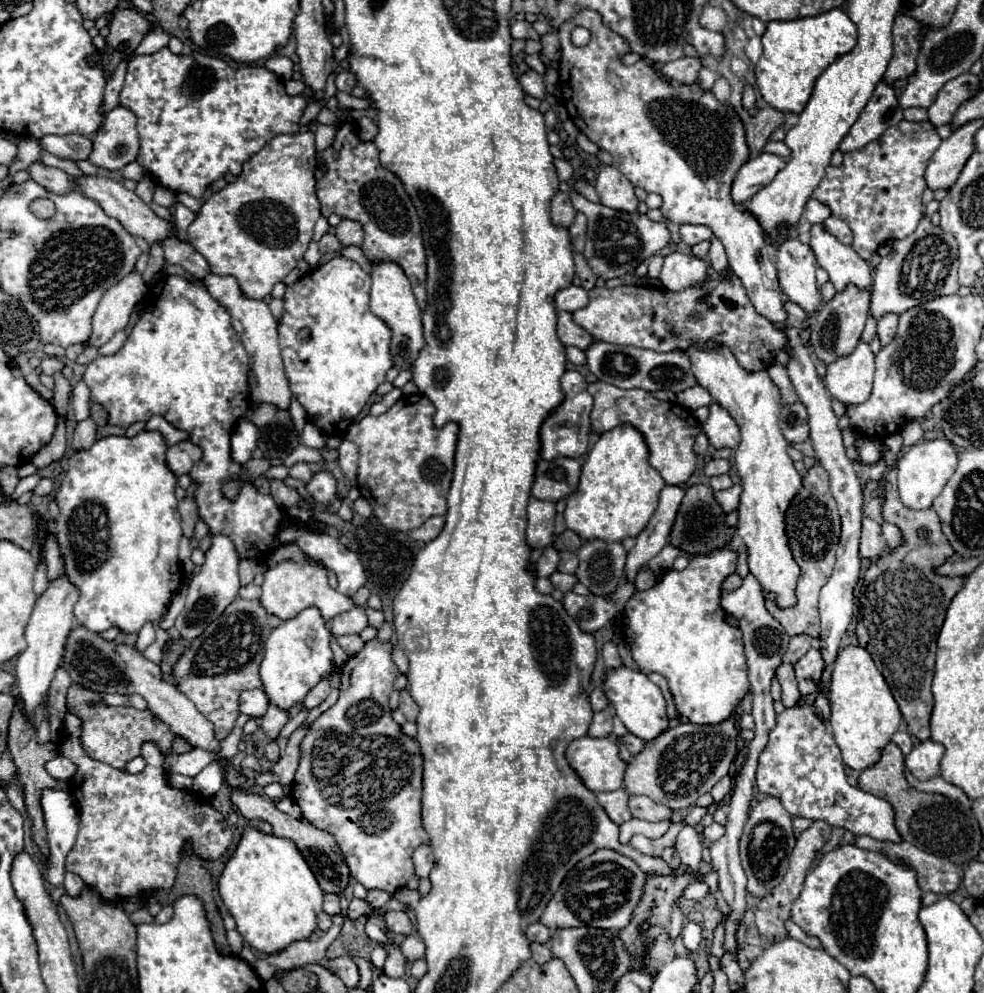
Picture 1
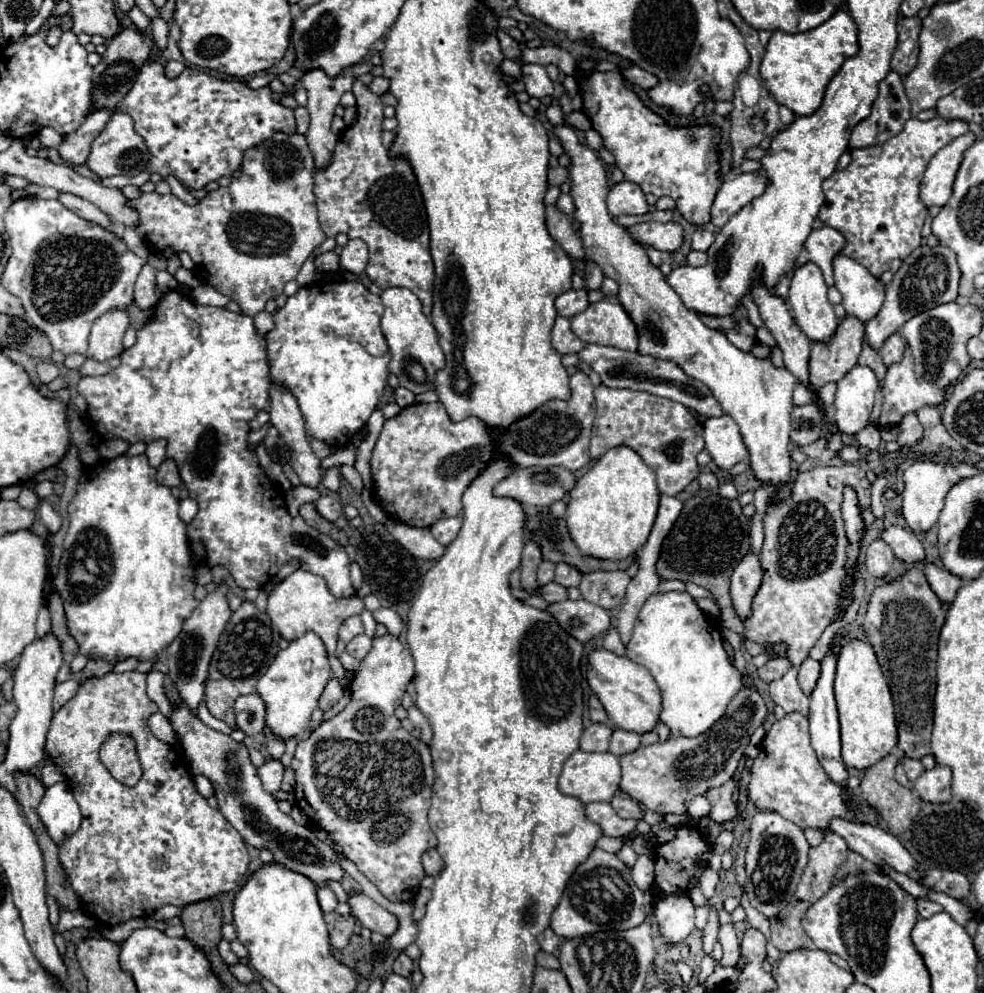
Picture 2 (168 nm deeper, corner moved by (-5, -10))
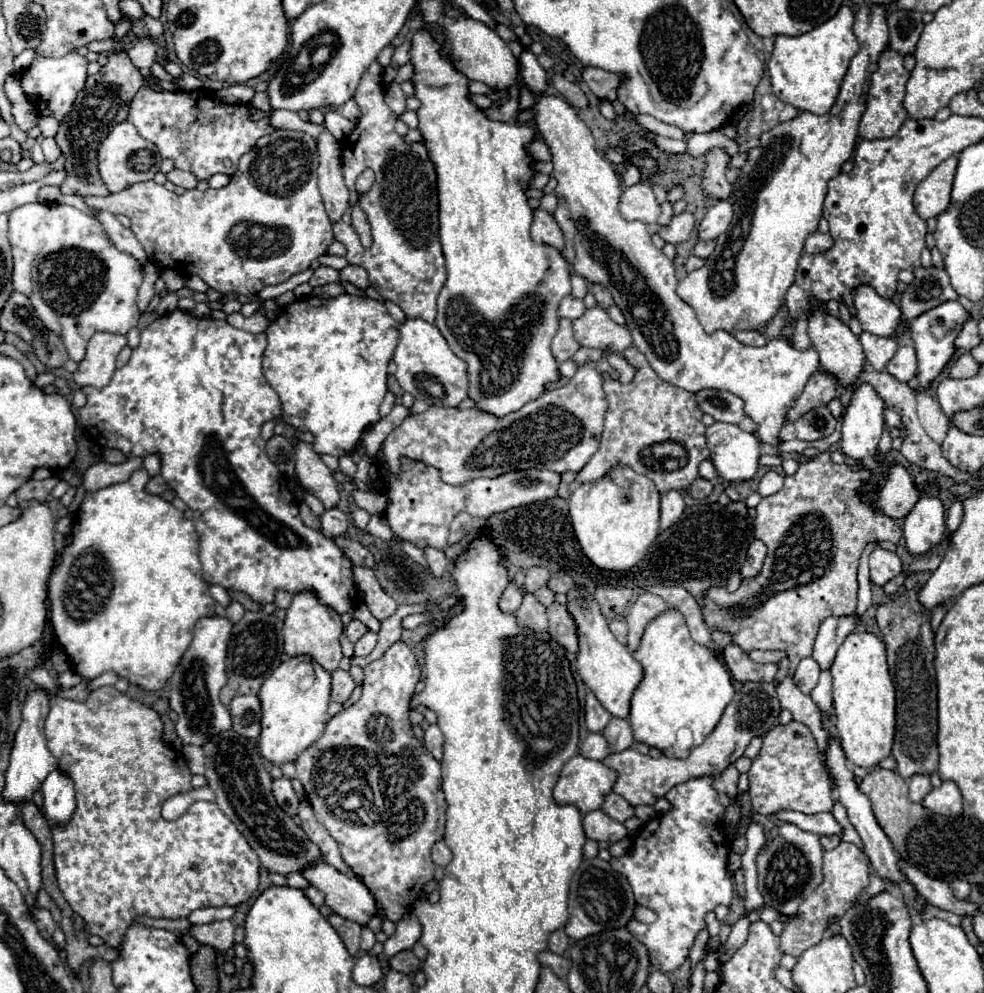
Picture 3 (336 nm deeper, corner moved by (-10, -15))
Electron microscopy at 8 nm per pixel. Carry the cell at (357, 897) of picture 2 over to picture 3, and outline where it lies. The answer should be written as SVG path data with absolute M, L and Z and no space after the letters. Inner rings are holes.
M319 862L303 870L303 876L321 892L325 892L325 904L339 916L367 926L373 916L377 916L375 898L355 878L337 872L327 862Z

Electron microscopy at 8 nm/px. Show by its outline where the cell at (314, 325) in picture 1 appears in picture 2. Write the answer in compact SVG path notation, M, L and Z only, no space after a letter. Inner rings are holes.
M314 283L288 297L286 305L274 313L274 329L266 333L270 381L286 387L296 397L306 421L306 431L334 449L346 447L366 425L388 385L390 349L380 331L382 311L382 299L372 295L362 283Z

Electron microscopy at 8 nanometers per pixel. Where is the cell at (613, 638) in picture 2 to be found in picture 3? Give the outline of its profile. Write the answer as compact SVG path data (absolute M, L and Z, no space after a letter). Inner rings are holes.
M613 620L613 622L609 624L609 628L611 628L613 636L625 646L625 644L627 644L627 624L625 624L623 620Z

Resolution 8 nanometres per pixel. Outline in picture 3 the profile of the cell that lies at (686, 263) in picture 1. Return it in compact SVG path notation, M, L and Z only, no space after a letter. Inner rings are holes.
M863 4L857 10L853 34L857 36L861 50L851 60L849 70L843 78L839 96L831 112L817 116L811 112L801 112L793 120L777 124L773 130L761 134L761 146L749 150L749 160L741 168L739 178L733 182L733 220L729 228L717 238L715 252L707 258L709 266L703 266L695 272L689 272L677 286L677 294L685 300L697 314L705 332L727 330L735 334L737 330L759 330L763 328L781 308L785 292L795 282L795 272L799 258L803 256L803 244L809 234L817 230L817 224L823 216L823 200L827 194L827 182L841 172L845 160L853 156L857 144L857 126L865 112L867 92L871 88L871 74L877 70L879 56L889 46L889 26L887 10L883 4Z

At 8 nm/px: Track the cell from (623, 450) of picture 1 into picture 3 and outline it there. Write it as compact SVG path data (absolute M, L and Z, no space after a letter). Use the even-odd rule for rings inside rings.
M617 464L599 480L585 482L571 494L569 516L585 556L597 568L623 572L643 560L659 534L659 492L647 476Z

